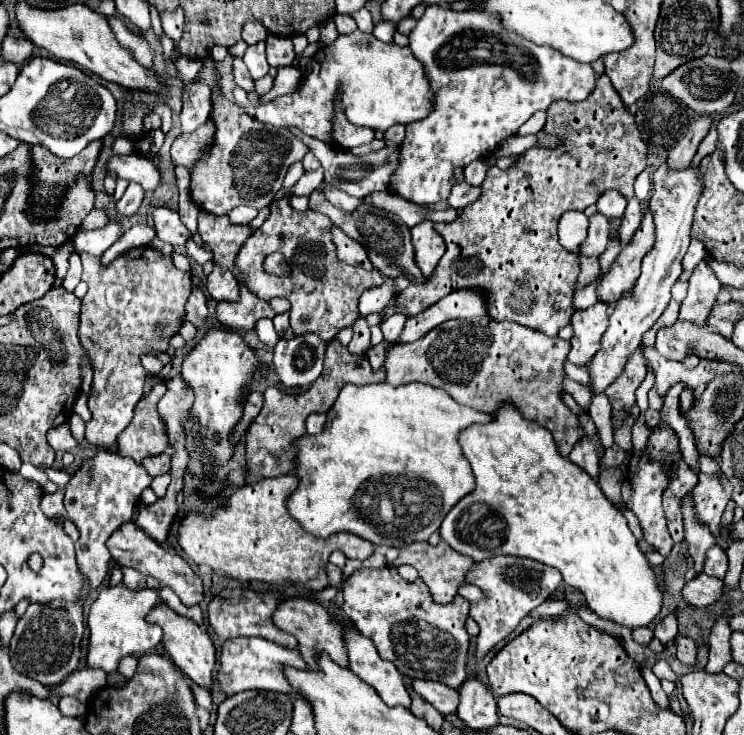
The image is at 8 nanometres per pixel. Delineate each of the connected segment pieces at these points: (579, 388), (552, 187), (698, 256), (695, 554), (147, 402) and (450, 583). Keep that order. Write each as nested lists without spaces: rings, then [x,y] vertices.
[[[565,379],[565,383],[563,383],[563,387],[565,387],[565,391],[567,393],[571,393],[573,395],[573,399],[587,411],[589,409],[589,405],[591,405],[591,391],[587,391],[587,387],[583,387],[583,385],[579,385],[579,383],[575,383],[575,381],[571,381],[571,379]]]
[[[601,75],[601,77],[599,77],[595,91],[593,91],[585,101],[581,101],[581,103],[567,103],[567,101],[557,101],[557,103],[553,103],[553,105],[547,109],[547,123],[545,123],[543,131],[561,135],[561,137],[563,137],[563,145],[557,147],[557,149],[533,147],[533,149],[529,149],[527,153],[519,155],[515,167],[511,167],[509,171],[497,171],[497,173],[493,173],[493,167],[491,167],[491,169],[487,171],[487,177],[485,177],[483,185],[481,185],[481,187],[483,187],[483,195],[479,195],[479,199],[477,199],[475,203],[467,205],[467,207],[459,213],[459,217],[457,217],[453,223],[435,223],[437,233],[445,239],[447,251],[445,251],[445,255],[441,257],[439,265],[435,267],[433,275],[431,275],[423,285],[409,285],[409,287],[403,289],[403,293],[395,299],[397,305],[405,305],[405,307],[407,307],[409,315],[417,315],[417,313],[425,311],[427,307],[431,307],[433,303],[437,303],[439,299],[443,299],[445,295],[449,295],[449,293],[455,291],[455,289],[479,287],[481,291],[487,291],[487,315],[489,315],[491,319],[515,321],[515,323],[521,323],[521,325],[525,325],[525,327],[539,329],[539,331],[543,331],[543,333],[549,335],[549,337],[555,337],[561,327],[569,325],[569,319],[571,319],[571,315],[573,315],[573,309],[571,309],[573,287],[575,287],[575,283],[577,283],[577,277],[579,277],[579,271],[581,271],[581,269],[579,269],[579,257],[577,257],[577,255],[571,255],[569,251],[565,251],[565,249],[561,247],[561,243],[559,243],[559,239],[557,239],[557,223],[559,223],[559,219],[561,219],[561,215],[563,215],[565,211],[583,211],[585,207],[593,205],[593,203],[599,199],[599,195],[603,195],[603,193],[609,191],[609,189],[615,189],[615,191],[619,191],[619,193],[625,195],[625,197],[633,197],[633,191],[631,191],[633,181],[635,181],[635,177],[647,167],[647,145],[645,145],[645,141],[641,139],[641,133],[639,133],[639,129],[637,129],[637,125],[635,125],[633,115],[625,109],[623,101],[619,99],[619,93],[611,87],[611,81],[607,79],[607,75]]]
[[[693,239],[693,241],[689,243],[689,249],[687,249],[685,257],[683,257],[683,269],[695,269],[697,263],[699,263],[705,255],[707,255],[707,251],[705,251],[703,243],[697,241],[697,239]]]
[[[687,495],[683,499],[683,505],[681,507],[691,507],[691,561],[693,561],[693,569],[697,573],[703,571],[703,561],[705,561],[705,551],[715,545],[715,539],[711,535],[711,531],[699,523],[695,519],[695,507],[693,507],[693,501],[691,501],[691,495]]]
[[[157,383],[137,403],[131,425],[119,435],[119,455],[141,463],[145,457],[159,455],[167,449],[167,431],[163,431],[163,419],[157,413],[157,403],[165,389],[165,383]]]
[[[417,541],[417,543],[403,547],[399,557],[393,563],[387,563],[387,567],[399,567],[399,565],[415,567],[419,577],[423,579],[423,583],[429,587],[433,601],[445,605],[457,595],[459,585],[465,581],[465,573],[473,567],[473,559],[467,557],[467,555],[459,555],[457,551],[447,547],[447,543],[443,543],[443,541],[439,541],[439,545],[435,545],[435,547],[429,545],[427,541]]]

